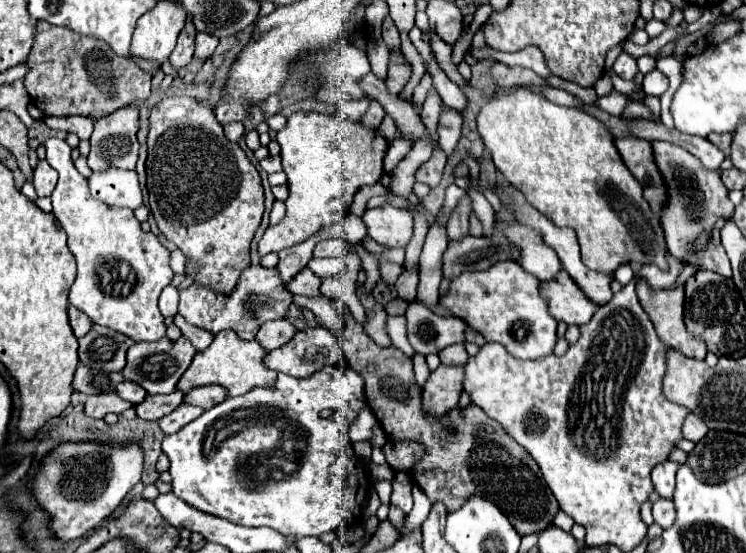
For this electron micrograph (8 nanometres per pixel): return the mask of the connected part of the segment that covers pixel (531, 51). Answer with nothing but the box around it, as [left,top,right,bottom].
[468,46,549,76]

